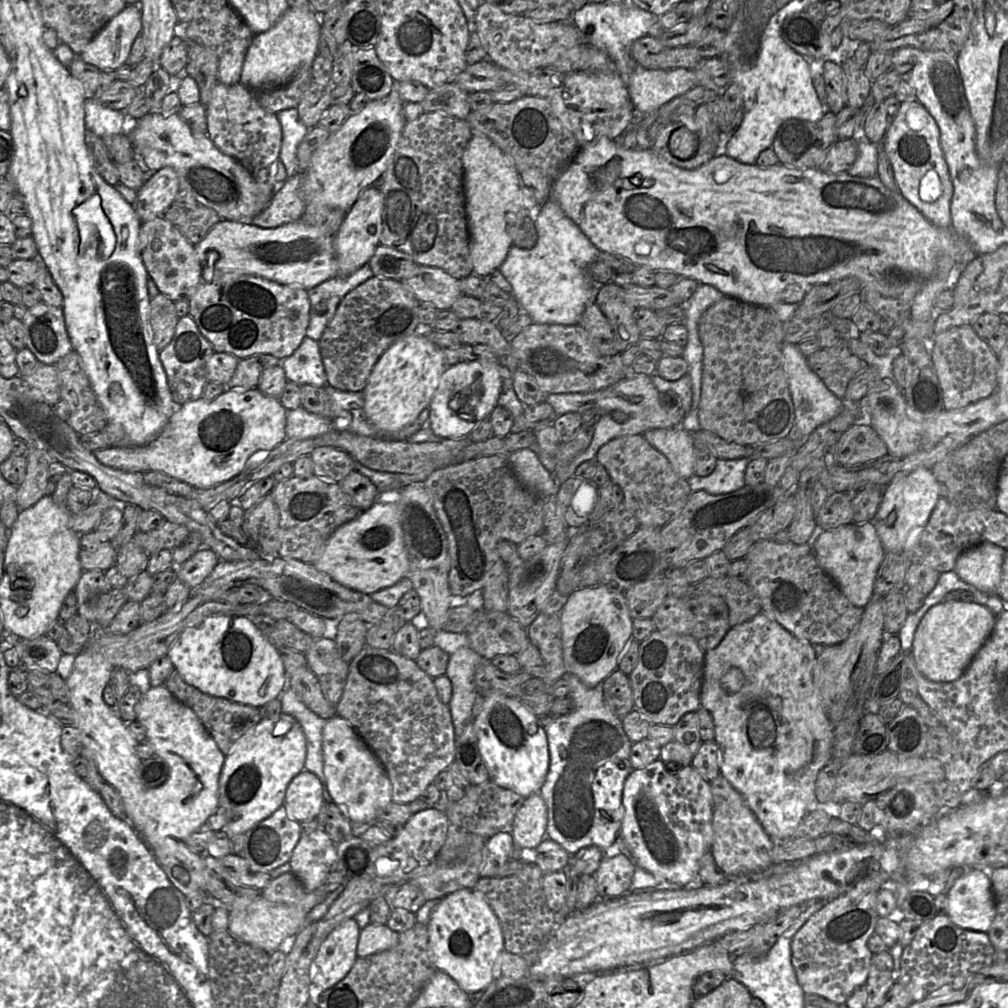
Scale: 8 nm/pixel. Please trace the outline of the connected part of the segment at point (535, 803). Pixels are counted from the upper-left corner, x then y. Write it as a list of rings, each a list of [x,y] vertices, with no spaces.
[[[540,792],[528,796],[517,810],[510,829],[513,845],[536,849],[546,837],[547,821],[547,806]]]

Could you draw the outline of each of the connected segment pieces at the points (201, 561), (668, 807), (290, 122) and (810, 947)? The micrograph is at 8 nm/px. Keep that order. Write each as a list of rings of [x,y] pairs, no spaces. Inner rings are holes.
[[[210,549],[196,551],[190,559],[175,568],[175,578],[183,581],[192,591],[199,588],[220,562]]]
[[[660,758],[643,768],[633,769],[624,782],[622,802],[624,815],[619,830],[635,865],[672,885],[689,887],[698,884],[699,861],[712,848],[713,797],[710,782],[692,766],[667,764]]]
[[[297,108],[279,111],[276,116],[282,129],[282,143],[278,159],[283,162],[287,176],[292,177],[299,173],[297,151],[310,128],[300,119]]]
[[[884,871],[868,872],[867,874],[862,876],[858,881],[856,881],[856,883],[845,893],[841,894],[840,896],[836,897],[835,899],[831,901],[825,902],[825,904],[817,912],[815,912],[794,935],[791,942],[791,961],[792,961],[793,968],[795,970],[797,981],[799,985],[802,987],[805,994],[819,995],[838,1005],[841,1005],[847,1001],[847,999],[850,997],[852,992],[856,989],[856,987],[865,984],[868,977],[869,970],[870,970],[872,957],[874,955],[869,950],[867,946],[867,941],[869,937],[874,933],[875,924],[878,918],[877,911],[876,911],[877,893],[883,886],[890,884],[890,879],[891,879],[890,875],[888,875]]]

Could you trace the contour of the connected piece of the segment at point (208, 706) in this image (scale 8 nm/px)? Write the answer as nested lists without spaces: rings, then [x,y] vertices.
[[[175,669],[170,673],[164,685],[177,700],[195,712],[225,756],[241,736],[262,720],[259,708],[208,695],[189,685]]]

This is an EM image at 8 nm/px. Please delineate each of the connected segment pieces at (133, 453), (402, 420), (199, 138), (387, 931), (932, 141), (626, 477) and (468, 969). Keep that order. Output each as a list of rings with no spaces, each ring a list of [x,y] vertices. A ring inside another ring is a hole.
[[[257,387],[230,389],[213,401],[201,397],[177,407],[162,432],[144,446],[108,447],[93,453],[100,463],[110,468],[127,472],[162,472],[196,489],[209,489],[231,480],[245,469],[261,466],[270,451],[287,439],[287,412],[279,398],[263,394]]]
[[[415,332],[396,340],[375,364],[363,390],[368,420],[384,435],[412,424],[429,407],[447,367],[442,351],[425,334]]]
[[[159,111],[149,113],[141,119],[128,119],[125,134],[131,140],[135,160],[143,172],[148,168],[158,171],[164,167],[172,167],[178,175],[180,190],[191,192],[200,204],[212,208],[224,220],[251,223],[251,219],[261,213],[272,199],[269,194],[260,192],[260,185],[241,163],[220,151],[207,134],[195,133],[178,114],[166,115]]]
[[[369,923],[360,931],[357,957],[366,957],[391,949],[397,945],[398,941],[399,933],[390,929],[387,924]]]
[[[918,100],[903,102],[890,119],[880,146],[892,165],[899,193],[933,225],[950,229],[953,184],[935,119]]]
[[[642,434],[608,441],[598,450],[595,460],[605,467],[611,480],[622,489],[625,506],[633,511],[641,526],[663,527],[668,524],[692,494],[687,481],[675,473],[668,459]]]
[[[469,888],[446,895],[432,912],[427,928],[437,969],[448,974],[467,993],[484,992],[494,980],[492,968],[504,950],[499,919],[484,896]]]

